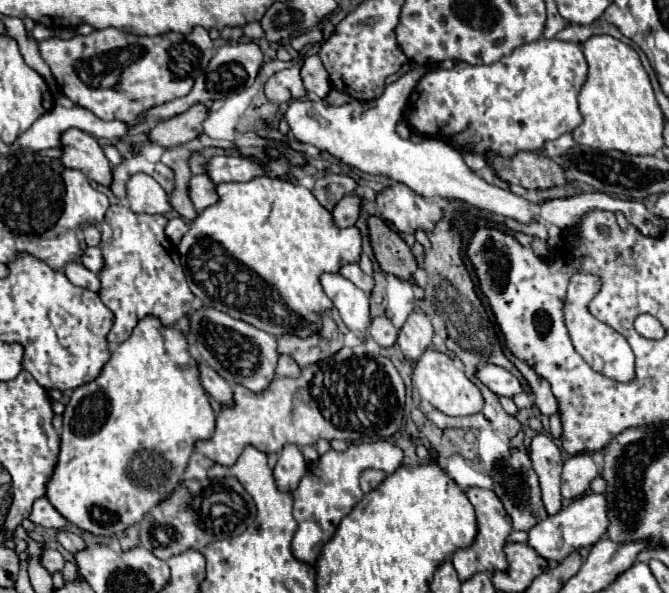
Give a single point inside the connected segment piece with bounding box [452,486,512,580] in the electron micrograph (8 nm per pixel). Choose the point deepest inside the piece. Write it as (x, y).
(485, 554)

